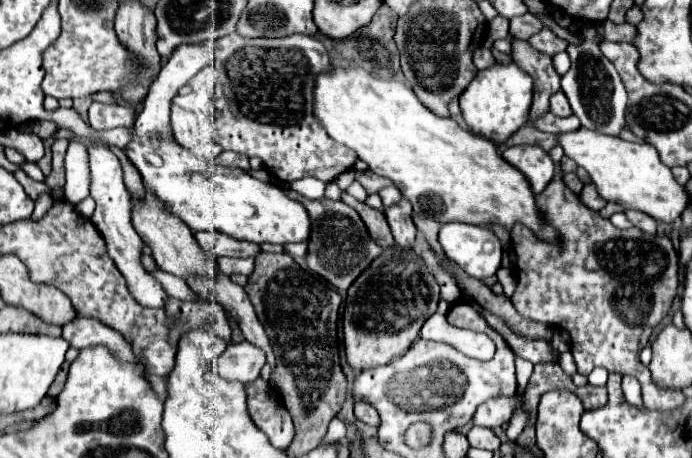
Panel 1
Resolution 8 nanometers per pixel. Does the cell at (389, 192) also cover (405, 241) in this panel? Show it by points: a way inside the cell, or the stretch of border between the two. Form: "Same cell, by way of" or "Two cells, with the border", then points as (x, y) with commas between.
Two cells, with the border (384, 209), (397, 205), (403, 198)

